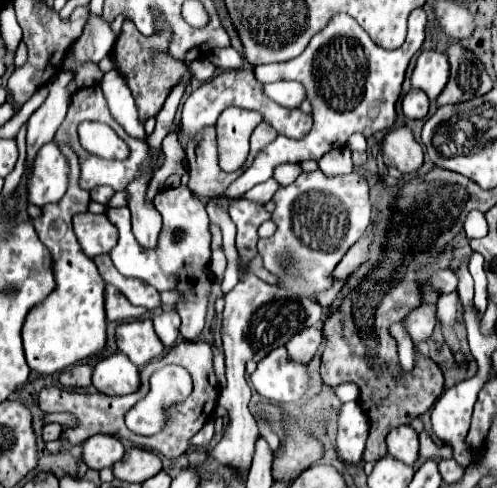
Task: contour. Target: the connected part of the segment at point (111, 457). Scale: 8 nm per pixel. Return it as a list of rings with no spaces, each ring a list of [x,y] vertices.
[[[93,435],[83,443],[83,461],[89,469],[101,471],[123,457],[123,445],[113,435]]]

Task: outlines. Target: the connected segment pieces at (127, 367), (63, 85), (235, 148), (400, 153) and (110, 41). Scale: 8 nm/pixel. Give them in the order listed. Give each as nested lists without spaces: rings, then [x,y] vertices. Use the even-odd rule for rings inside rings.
[[[115,353],[95,365],[93,385],[105,395],[135,393],[139,389],[139,369],[123,353]]]
[[[57,73],[47,83],[49,97],[27,122],[25,165],[27,170],[31,168],[31,163],[39,151],[39,147],[53,141],[59,125],[65,119],[65,113],[69,107],[69,97],[71,97],[67,85],[71,83],[71,79],[73,79],[73,73]]]
[[[227,107],[217,119],[219,165],[225,171],[237,171],[249,153],[249,135],[263,121],[257,111]]]
[[[407,125],[391,129],[381,139],[381,155],[385,165],[397,167],[401,173],[413,173],[423,163],[423,149]]]
[[[89,15],[81,37],[73,45],[77,61],[99,63],[113,49],[115,39],[117,35],[111,29],[111,23],[107,23],[101,15]]]

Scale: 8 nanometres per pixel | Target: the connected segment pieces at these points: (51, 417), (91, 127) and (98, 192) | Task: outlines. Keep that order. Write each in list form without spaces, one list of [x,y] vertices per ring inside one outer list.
[[[70,413],[45,414],[44,421],[45,423],[56,422],[67,427],[75,427],[77,425],[77,419]]]
[[[81,123],[79,139],[87,151],[103,159],[125,159],[129,155],[129,147],[125,145],[125,141],[121,141],[117,133],[103,123]]]
[[[95,187],[95,189],[91,189],[91,199],[97,201],[97,203],[107,205],[107,201],[111,199],[113,193],[115,193],[115,191],[113,191],[111,187]]]

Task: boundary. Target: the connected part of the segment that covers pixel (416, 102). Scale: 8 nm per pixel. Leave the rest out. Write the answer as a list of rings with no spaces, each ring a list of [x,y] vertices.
[[[411,89],[403,97],[401,107],[403,107],[405,117],[409,117],[409,119],[423,119],[427,115],[427,111],[429,111],[429,99],[427,99],[427,95],[423,91]]]

